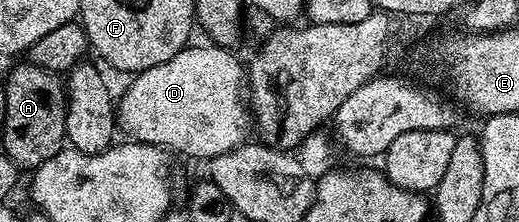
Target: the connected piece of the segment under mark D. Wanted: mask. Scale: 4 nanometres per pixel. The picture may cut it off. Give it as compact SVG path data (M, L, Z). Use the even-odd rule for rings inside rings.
M203 43L189 44L174 59L158 63L146 71L135 74L124 94L119 94L115 102L116 123L125 138L138 141L142 145L159 145L173 154L185 153L188 157L211 159L226 151L236 149L249 140L250 109L246 104L246 69L235 57L231 48Z

